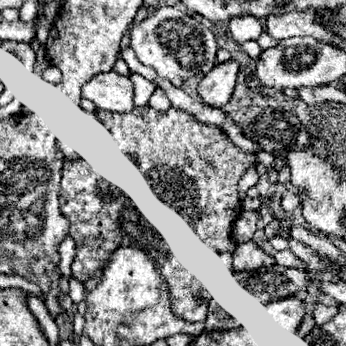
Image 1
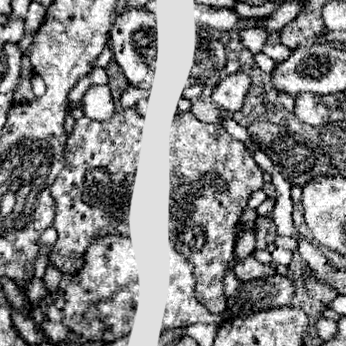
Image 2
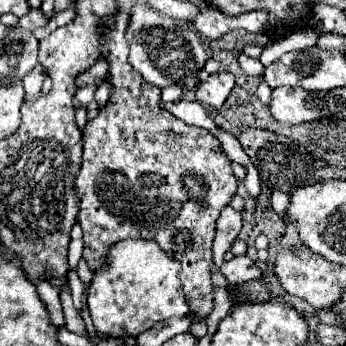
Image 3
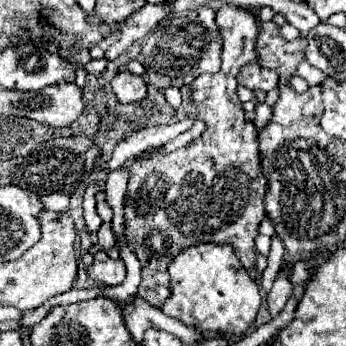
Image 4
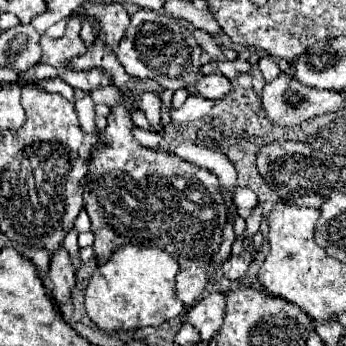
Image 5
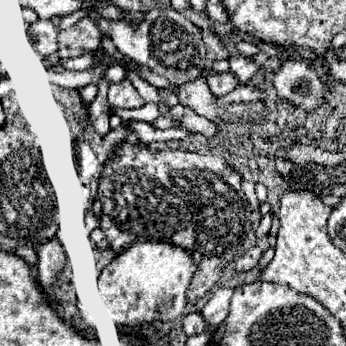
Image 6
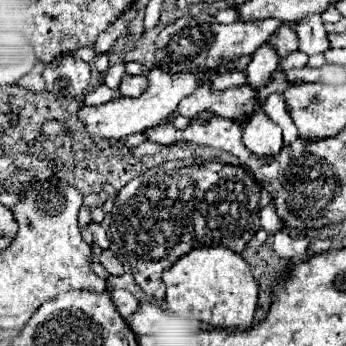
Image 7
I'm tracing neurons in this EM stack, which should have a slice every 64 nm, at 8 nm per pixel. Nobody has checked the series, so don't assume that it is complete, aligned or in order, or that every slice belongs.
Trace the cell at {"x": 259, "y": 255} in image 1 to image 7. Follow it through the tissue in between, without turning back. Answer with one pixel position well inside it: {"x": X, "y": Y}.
{"x": 112, "y": 265}

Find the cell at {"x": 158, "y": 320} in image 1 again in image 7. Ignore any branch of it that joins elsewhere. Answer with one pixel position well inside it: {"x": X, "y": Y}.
{"x": 213, "y": 285}

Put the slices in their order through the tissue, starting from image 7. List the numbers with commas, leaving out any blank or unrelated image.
7, 6, 5, 4, 3, 2, 1

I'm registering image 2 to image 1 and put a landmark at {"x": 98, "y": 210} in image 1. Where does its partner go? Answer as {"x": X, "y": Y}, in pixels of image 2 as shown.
{"x": 84, "y": 202}

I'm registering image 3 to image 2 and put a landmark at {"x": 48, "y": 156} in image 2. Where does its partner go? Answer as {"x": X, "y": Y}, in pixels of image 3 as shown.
{"x": 61, "y": 156}

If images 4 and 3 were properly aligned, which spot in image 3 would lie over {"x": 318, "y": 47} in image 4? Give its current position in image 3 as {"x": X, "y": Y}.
{"x": 27, "y": 47}

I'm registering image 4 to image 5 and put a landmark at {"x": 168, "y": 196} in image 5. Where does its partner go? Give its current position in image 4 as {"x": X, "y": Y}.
{"x": 177, "y": 196}

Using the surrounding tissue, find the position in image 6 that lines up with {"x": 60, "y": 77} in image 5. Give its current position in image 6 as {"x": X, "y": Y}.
{"x": 76, "y": 73}

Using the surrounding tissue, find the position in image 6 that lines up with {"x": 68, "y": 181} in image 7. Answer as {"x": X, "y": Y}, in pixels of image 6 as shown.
{"x": 287, "y": 178}

